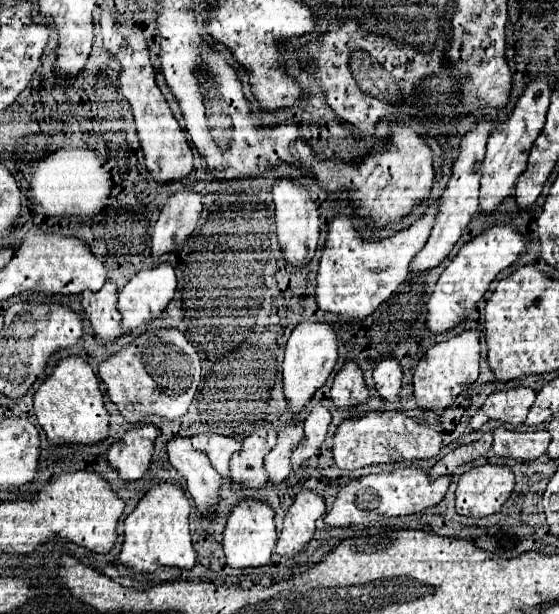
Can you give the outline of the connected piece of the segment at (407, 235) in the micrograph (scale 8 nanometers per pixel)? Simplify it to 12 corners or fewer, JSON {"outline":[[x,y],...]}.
{"outline":[[440,198],[414,224],[362,238],[336,214],[320,258],[322,310],[362,320],[406,280]]}

